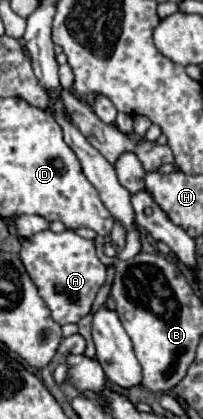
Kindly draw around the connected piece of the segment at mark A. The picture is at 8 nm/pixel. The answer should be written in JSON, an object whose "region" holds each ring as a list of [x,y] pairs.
{"region":[[[43,230],[25,238],[19,254],[29,278],[37,286],[39,296],[43,298],[55,322],[79,322],[85,314],[91,312],[93,300],[107,278],[107,268],[97,258],[93,240],[81,238],[71,230],[65,230],[61,234]]]}

